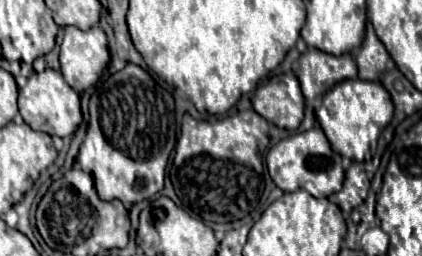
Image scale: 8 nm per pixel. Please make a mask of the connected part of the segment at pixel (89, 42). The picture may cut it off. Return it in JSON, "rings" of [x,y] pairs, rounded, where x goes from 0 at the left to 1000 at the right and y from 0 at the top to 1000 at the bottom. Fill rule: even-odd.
{"rings":[[[156,102],[140,242],[147,297],[175,352],[194,359],[227,328],[261,242],[246,117],[237,117],[237,102],[218,102],[213,117]]]}

